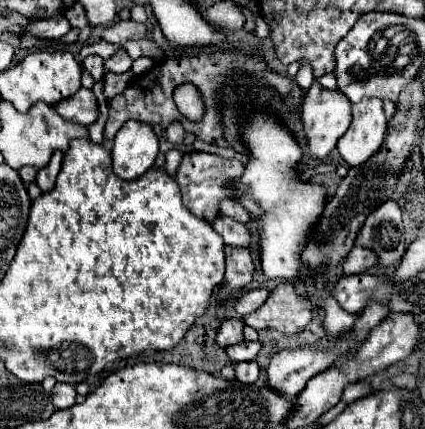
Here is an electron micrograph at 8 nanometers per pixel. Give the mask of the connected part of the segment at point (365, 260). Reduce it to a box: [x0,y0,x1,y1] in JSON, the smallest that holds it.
[343,247,377,275]

